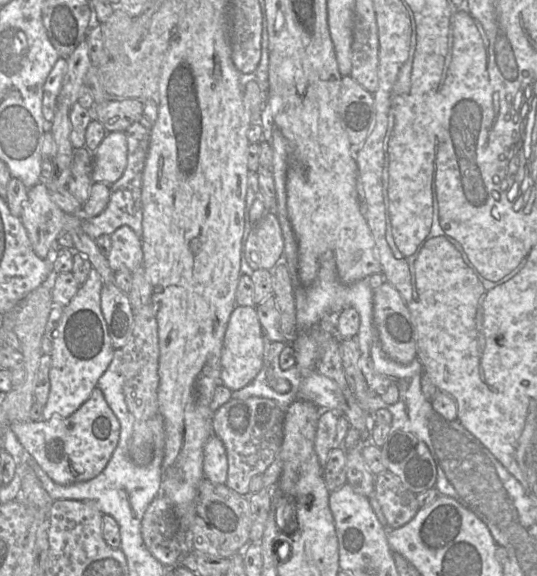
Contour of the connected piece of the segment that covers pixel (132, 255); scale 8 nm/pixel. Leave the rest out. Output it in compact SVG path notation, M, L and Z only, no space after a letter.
M123 225L111 235L111 249L106 256L113 272L128 270L133 272L142 265L143 250L141 239L129 226Z

